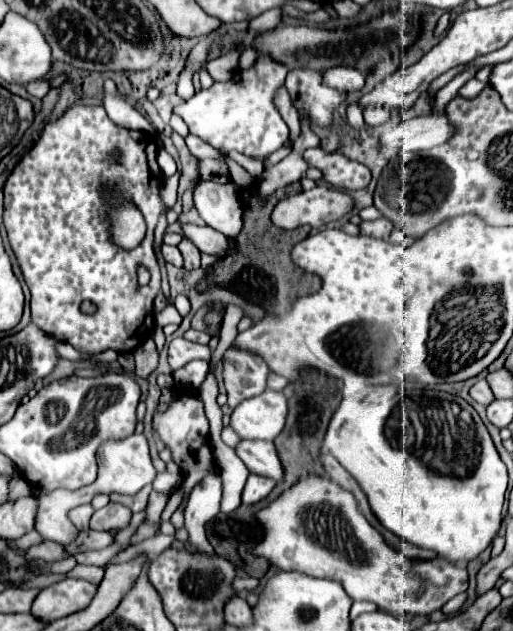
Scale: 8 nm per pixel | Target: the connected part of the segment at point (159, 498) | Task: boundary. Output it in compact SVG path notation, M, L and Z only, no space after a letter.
M151 491L151 495L149 495L149 501L147 501L147 515L145 515L145 521L149 521L149 523L155 523L157 525L157 533L159 533L159 515L161 515L161 511L165 509L165 503L167 503L167 495L163 495L163 493L159 493L159 491Z

